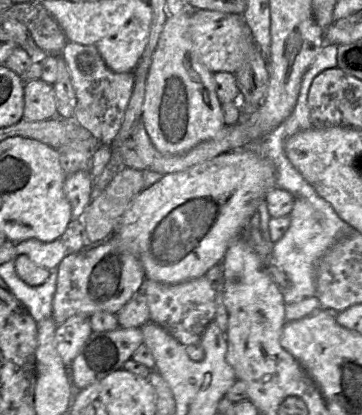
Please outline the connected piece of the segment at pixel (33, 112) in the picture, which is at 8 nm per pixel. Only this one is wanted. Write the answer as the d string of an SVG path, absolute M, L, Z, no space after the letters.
M41 79L25 82L23 119L43 121L57 116L53 85Z

